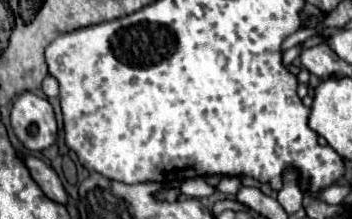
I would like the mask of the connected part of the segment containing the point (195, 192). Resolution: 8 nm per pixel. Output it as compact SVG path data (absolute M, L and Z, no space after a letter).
M194 177L192 181L182 183L182 193L188 197L208 197L214 193L214 187L210 187L202 177Z

